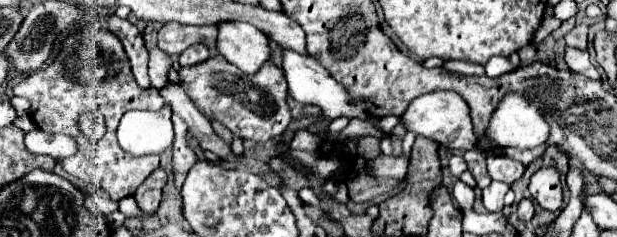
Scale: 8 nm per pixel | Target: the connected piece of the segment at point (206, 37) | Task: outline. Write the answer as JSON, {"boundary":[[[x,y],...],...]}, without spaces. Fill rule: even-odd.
{"boundary":[[[166,23],[158,31],[158,47],[166,55],[178,57],[184,49],[204,43],[212,53],[216,53],[216,37],[218,27],[196,27],[196,25],[182,25],[182,23]]]}

